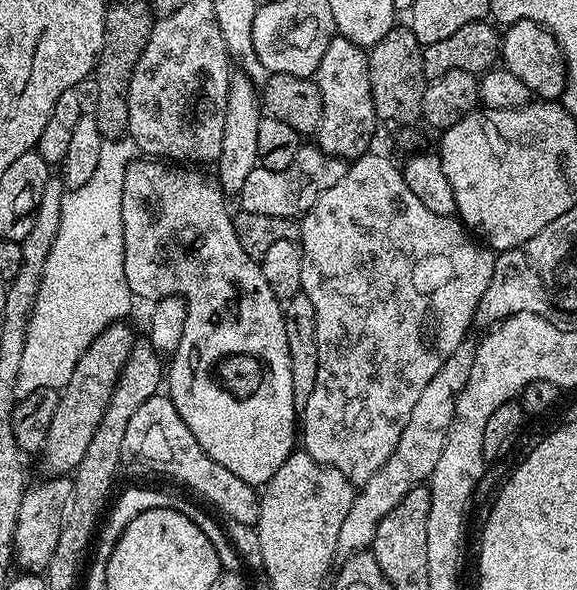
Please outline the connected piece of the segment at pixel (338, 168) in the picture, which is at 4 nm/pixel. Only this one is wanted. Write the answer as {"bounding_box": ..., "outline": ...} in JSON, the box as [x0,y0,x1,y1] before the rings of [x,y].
{"bounding_box":[237,143,348,218],"outline":[[[304,143],[285,170],[253,169],[237,193],[238,207],[253,214],[273,214],[273,218],[302,218],[325,190],[337,186],[337,182],[345,178],[348,167],[348,161],[325,154],[314,143]]]}

